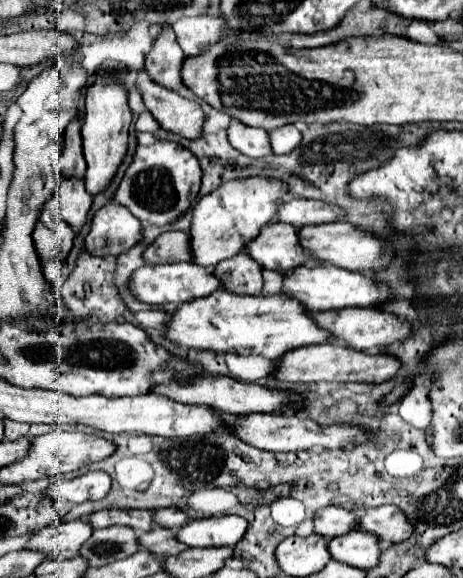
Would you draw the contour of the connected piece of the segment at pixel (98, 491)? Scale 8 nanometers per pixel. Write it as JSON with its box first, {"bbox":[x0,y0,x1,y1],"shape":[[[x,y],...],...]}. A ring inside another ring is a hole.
{"bbox":[45,472,111,502],"shape":[[[87,472],[73,480],[57,480],[49,484],[45,496],[51,500],[87,502],[89,498],[103,498],[111,488],[111,476],[107,472]]]}

